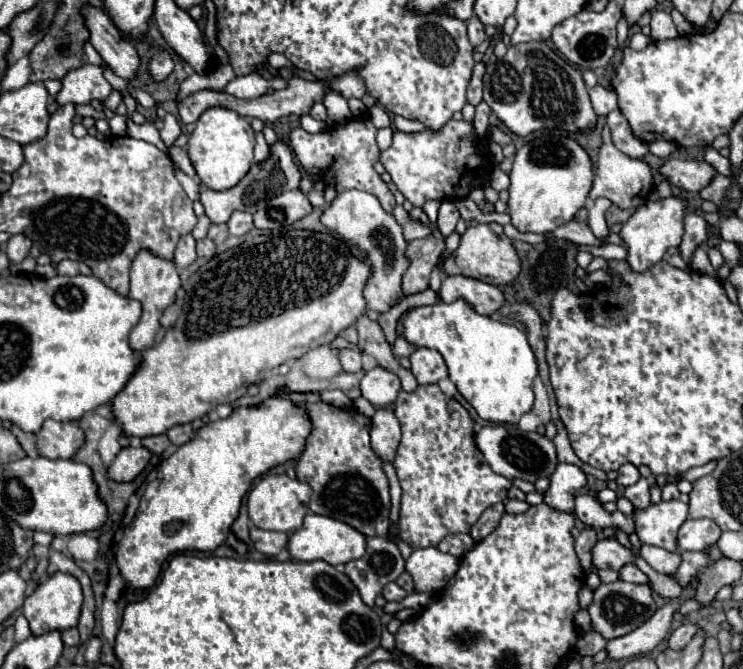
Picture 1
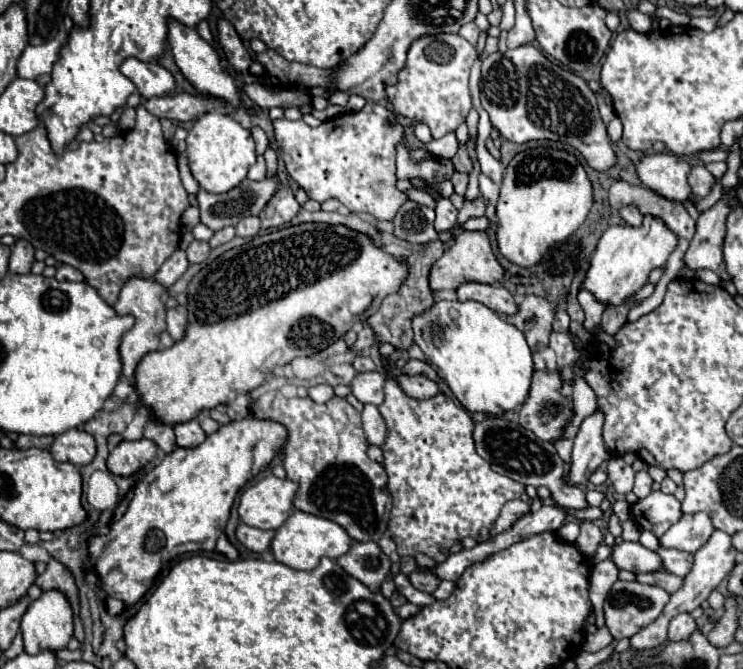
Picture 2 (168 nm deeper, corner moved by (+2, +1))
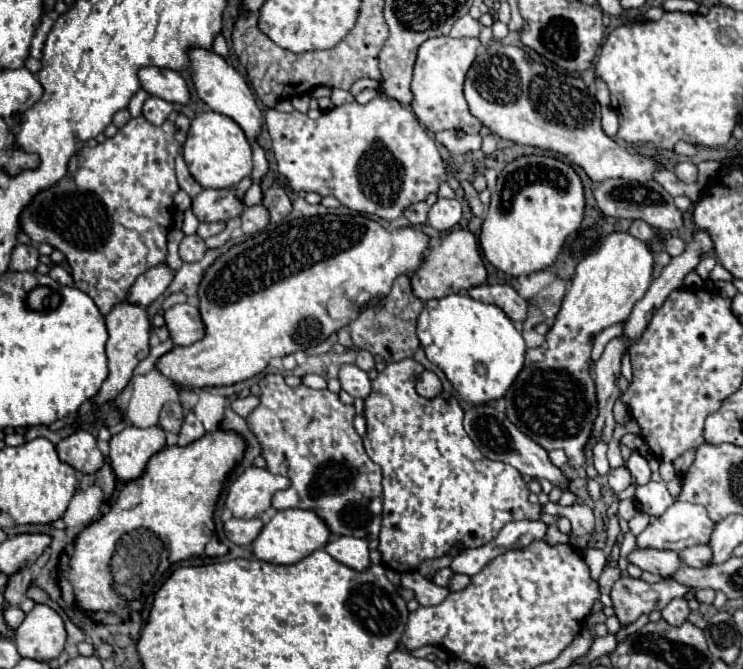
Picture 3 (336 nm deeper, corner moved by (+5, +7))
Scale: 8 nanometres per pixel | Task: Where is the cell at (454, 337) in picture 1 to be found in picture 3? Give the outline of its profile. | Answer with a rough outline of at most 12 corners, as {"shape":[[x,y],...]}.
{"shape":[[462,293],[430,299],[416,333],[472,405],[524,365],[506,313]]}

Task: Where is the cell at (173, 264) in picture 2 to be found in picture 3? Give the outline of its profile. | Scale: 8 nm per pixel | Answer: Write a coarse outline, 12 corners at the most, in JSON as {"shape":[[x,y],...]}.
{"shape":[[156,265],[136,279],[128,301],[150,305],[166,291],[174,269]]}

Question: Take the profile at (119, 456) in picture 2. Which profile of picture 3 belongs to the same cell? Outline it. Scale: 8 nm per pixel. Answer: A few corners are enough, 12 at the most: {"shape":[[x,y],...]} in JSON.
{"shape":[[126,427],[110,439],[110,465],[124,481],[166,447],[160,427]]}

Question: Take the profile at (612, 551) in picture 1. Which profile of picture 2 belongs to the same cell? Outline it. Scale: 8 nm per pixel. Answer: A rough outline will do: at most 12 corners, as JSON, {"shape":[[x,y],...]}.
{"shape":[[641,543],[613,547],[613,563],[633,573],[661,571],[657,551]]}

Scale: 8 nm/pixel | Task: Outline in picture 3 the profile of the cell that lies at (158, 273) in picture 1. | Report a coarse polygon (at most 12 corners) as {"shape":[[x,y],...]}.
{"shape":[[120,301],[108,315],[104,405],[150,353],[150,315]]}

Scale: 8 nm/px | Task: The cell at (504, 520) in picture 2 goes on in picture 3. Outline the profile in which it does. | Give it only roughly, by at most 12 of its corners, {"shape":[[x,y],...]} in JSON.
{"shape":[[546,503],[542,513],[564,515],[572,523],[570,543],[584,551],[594,535],[588,505]]}

